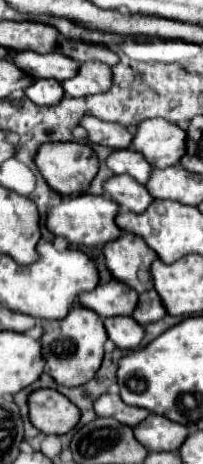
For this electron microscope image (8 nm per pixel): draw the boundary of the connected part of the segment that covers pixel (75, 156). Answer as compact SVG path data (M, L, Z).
M47 142L37 150L35 164L49 188L69 196L89 188L99 170L99 160L87 144Z

